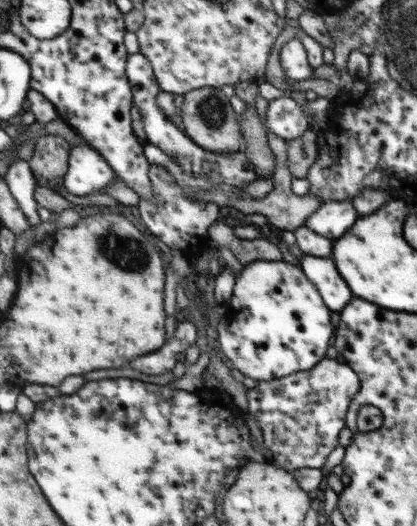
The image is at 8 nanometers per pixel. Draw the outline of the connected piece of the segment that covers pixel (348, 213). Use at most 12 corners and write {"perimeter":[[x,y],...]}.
{"perimeter":[[327,201],[308,216],[310,231],[338,239],[360,215],[352,201]]}

